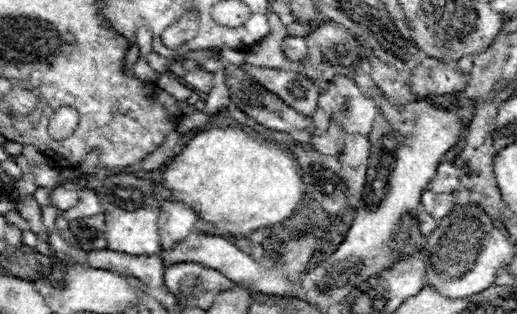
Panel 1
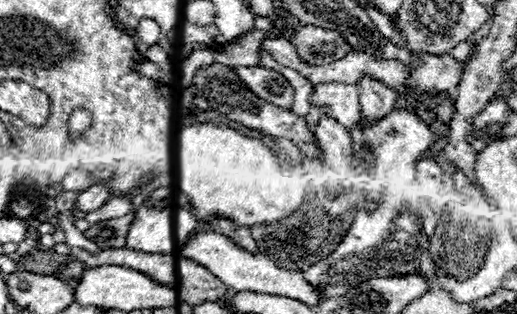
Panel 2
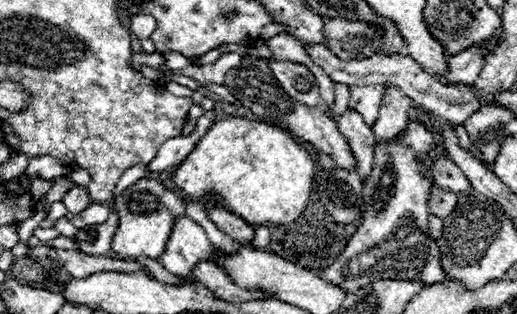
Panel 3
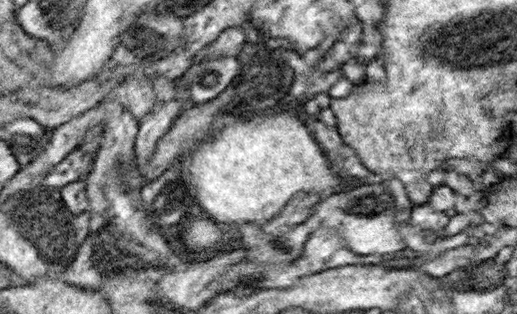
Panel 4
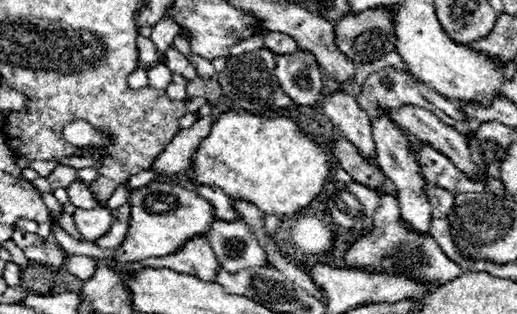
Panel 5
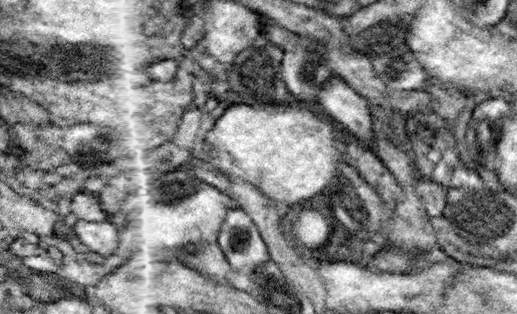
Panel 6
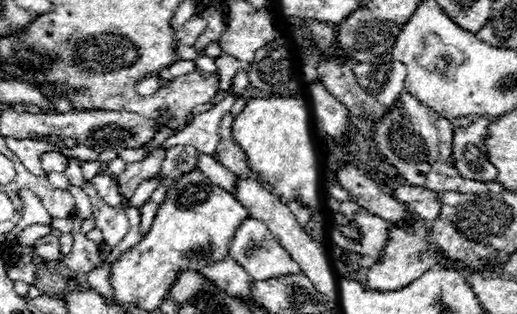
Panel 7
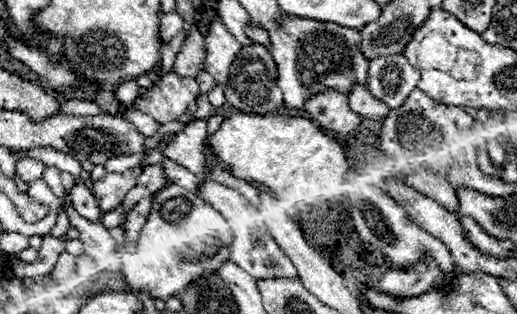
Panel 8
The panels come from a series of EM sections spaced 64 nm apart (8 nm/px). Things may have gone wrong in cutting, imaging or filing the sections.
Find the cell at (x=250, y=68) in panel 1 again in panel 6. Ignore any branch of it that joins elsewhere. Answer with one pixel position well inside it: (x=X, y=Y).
(x=306, y=70)

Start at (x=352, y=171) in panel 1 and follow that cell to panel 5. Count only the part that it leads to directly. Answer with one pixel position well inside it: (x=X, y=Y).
(x=343, y=110)

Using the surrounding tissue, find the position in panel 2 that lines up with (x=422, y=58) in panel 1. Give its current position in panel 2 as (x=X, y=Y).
(x=402, y=56)

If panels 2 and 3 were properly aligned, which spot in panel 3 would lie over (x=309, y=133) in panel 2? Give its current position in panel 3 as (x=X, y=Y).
(x=333, y=136)

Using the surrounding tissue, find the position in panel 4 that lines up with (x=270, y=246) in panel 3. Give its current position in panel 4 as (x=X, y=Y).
(x=243, y=243)

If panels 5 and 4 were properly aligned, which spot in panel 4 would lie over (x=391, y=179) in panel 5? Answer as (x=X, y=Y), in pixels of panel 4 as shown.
(x=119, y=176)

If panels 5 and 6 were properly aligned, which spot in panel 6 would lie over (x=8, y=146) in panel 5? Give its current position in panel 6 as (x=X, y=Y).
(x=9, y=155)

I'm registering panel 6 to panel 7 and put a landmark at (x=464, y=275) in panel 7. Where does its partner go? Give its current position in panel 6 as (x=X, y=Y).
(x=478, y=268)

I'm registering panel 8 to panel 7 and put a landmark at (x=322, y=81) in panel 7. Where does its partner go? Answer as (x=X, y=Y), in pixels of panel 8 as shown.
(x=337, y=92)

